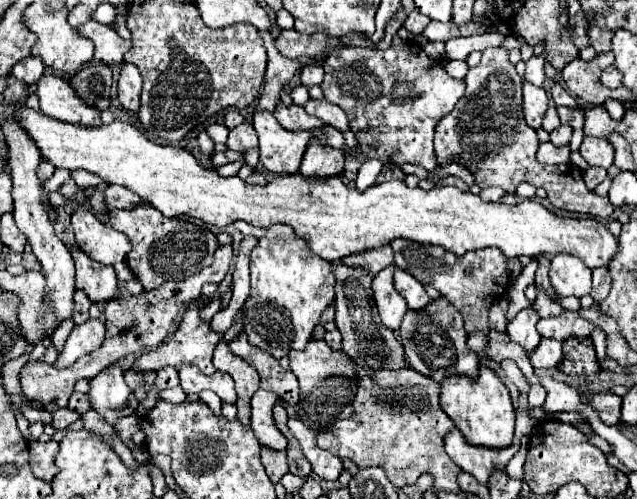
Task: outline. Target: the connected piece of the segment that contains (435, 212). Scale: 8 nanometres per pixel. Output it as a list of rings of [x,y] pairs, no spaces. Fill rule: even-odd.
[[[18,107],[16,119],[22,121],[42,157],[54,167],[68,171],[86,169],[108,183],[124,185],[154,205],[164,217],[188,215],[220,229],[234,221],[246,221],[256,227],[270,227],[274,223],[290,225],[326,261],[338,261],[350,253],[382,247],[396,237],[442,245],[456,255],[484,247],[498,247],[506,257],[570,253],[592,269],[606,267],[618,251],[616,237],[596,219],[558,217],[534,199],[518,205],[486,203],[478,195],[460,191],[458,187],[436,185],[424,191],[420,187],[410,189],[404,181],[388,181],[358,191],[346,187],[340,177],[302,179],[302,175],[284,175],[268,185],[252,185],[240,177],[220,177],[214,169],[202,167],[190,151],[158,145],[130,123],[114,121],[110,125],[83,127],[46,117],[30,107]]]

